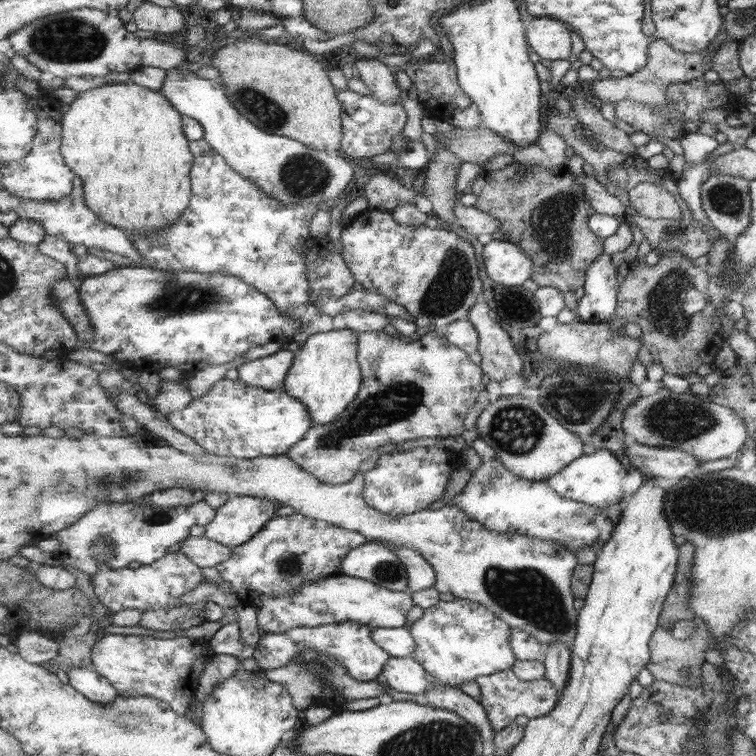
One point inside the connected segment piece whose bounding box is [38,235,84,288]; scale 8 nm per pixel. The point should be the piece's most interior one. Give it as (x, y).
(57, 248)

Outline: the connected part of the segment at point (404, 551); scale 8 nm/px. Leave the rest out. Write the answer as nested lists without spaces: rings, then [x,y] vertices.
[[[407,546],[393,548],[408,570],[410,591],[421,592],[421,590],[435,587],[436,570],[431,562],[423,557],[423,554],[419,554],[417,550],[411,550]]]

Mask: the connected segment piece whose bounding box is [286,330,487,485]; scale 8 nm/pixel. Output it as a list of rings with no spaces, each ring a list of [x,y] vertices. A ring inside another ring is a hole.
[[[440,331],[428,332],[421,338],[391,336],[387,332],[367,332],[359,334],[359,363],[363,369],[363,385],[357,399],[337,421],[325,425],[315,425],[305,438],[289,449],[286,454],[295,460],[303,470],[334,485],[351,482],[359,473],[361,464],[376,456],[377,448],[387,444],[400,445],[416,438],[437,438],[459,436],[465,432],[465,416],[477,402],[479,394],[485,391],[485,373],[481,364],[473,364],[469,353],[454,346]]]

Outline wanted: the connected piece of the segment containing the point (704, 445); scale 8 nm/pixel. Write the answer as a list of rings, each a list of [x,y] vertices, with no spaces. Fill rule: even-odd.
[[[665,386],[654,395],[642,397],[636,404],[633,404],[623,417],[622,427],[632,441],[659,448],[681,449],[703,462],[729,458],[733,454],[739,455],[748,436],[747,423],[735,410],[711,402],[706,396],[677,393]]]

